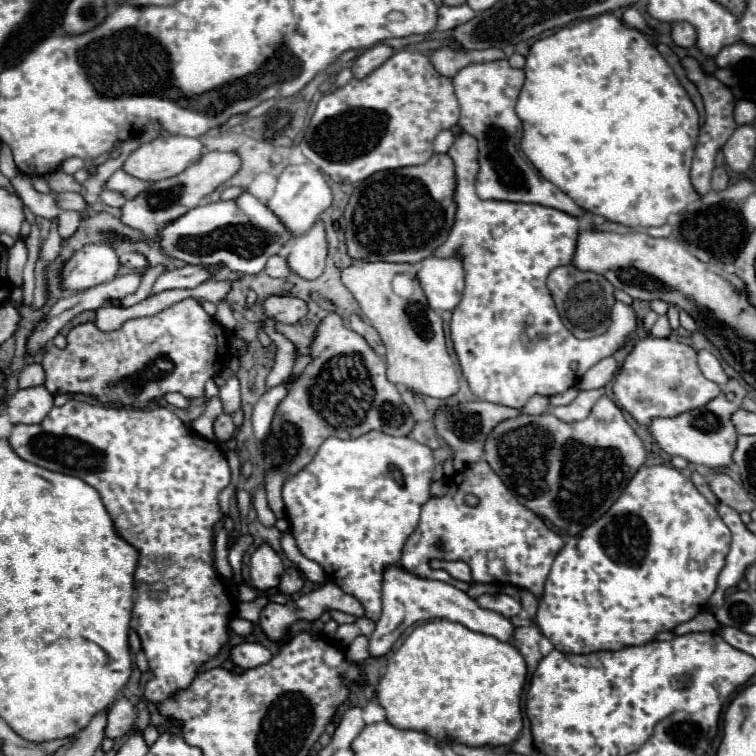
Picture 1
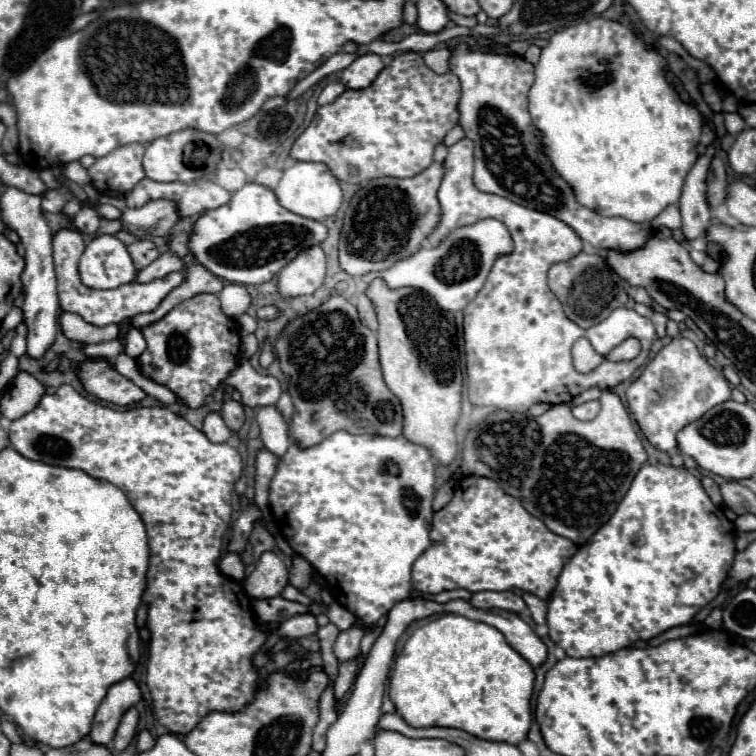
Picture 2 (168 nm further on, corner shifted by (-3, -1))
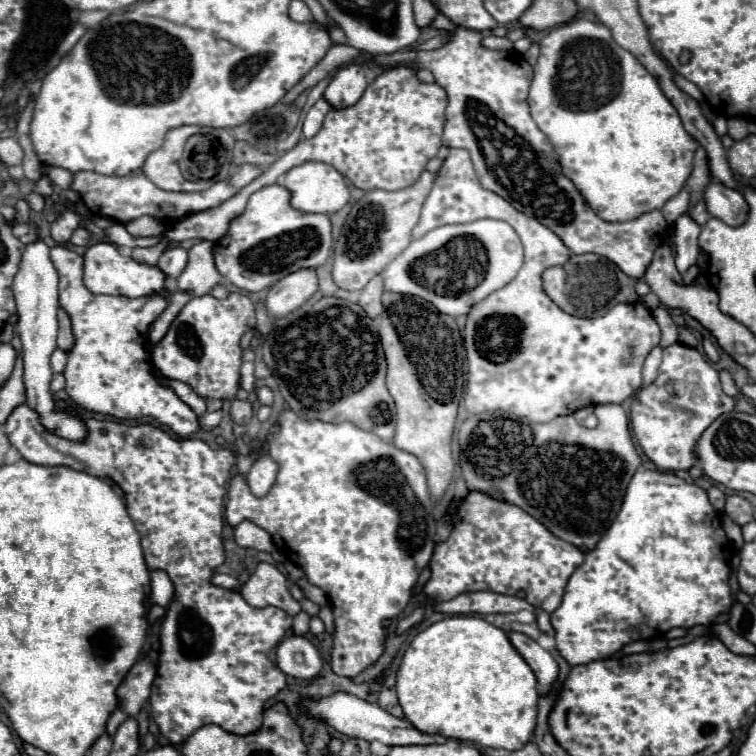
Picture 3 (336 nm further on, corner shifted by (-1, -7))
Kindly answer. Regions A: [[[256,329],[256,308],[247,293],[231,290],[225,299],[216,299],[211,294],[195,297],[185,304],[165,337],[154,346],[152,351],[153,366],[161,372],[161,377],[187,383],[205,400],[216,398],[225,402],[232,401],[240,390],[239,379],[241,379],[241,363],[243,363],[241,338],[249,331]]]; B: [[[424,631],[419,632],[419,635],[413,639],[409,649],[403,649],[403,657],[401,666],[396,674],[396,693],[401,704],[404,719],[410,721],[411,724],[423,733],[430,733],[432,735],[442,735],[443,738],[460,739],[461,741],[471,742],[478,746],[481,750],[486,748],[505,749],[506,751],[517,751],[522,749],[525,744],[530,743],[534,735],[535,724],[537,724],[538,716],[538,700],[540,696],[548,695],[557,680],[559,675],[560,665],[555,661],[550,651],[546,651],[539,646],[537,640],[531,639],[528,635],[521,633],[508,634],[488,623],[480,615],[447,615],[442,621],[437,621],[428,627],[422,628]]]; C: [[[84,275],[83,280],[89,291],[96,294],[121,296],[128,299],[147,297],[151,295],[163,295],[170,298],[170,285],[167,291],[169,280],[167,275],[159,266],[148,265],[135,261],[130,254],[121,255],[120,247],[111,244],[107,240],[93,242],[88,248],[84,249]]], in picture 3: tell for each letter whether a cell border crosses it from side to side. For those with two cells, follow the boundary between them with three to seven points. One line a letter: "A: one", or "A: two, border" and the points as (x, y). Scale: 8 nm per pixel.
A: one
B: two, border (508, 634), (508, 639), (512, 646), (524, 658), (534, 674), (537, 691), (540, 695)
C: one

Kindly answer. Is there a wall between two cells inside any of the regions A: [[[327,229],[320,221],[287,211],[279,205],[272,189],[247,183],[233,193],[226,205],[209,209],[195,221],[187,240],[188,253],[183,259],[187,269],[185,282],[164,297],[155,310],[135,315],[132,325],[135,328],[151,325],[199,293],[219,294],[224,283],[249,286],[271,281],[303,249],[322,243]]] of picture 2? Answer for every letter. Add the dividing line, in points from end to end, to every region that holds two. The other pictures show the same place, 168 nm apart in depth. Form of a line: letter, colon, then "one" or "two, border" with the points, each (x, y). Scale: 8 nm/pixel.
A: two, border (187, 253), (205, 267), (223, 283)

